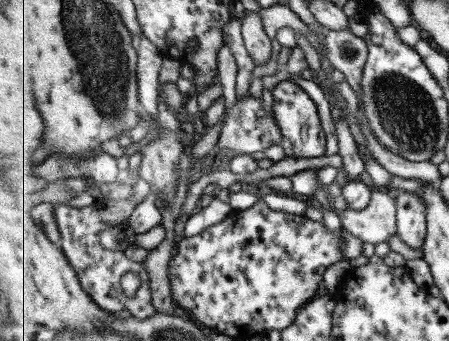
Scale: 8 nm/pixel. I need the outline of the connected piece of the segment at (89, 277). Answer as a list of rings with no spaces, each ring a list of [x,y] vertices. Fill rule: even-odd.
[[[59,204],[47,206],[40,210],[51,230],[59,239],[65,256],[75,269],[84,290],[97,302],[103,310],[110,313],[129,311],[131,316],[139,321],[145,321],[153,317],[156,307],[153,303],[152,291],[150,288],[150,275],[144,262],[135,262],[127,259],[124,251],[113,251],[105,249],[101,245],[101,232],[112,228],[111,223],[103,223],[100,212],[103,212],[103,205],[95,207],[71,207],[71,205]],[[134,271],[141,279],[135,297],[129,298],[121,289],[121,279]]]

